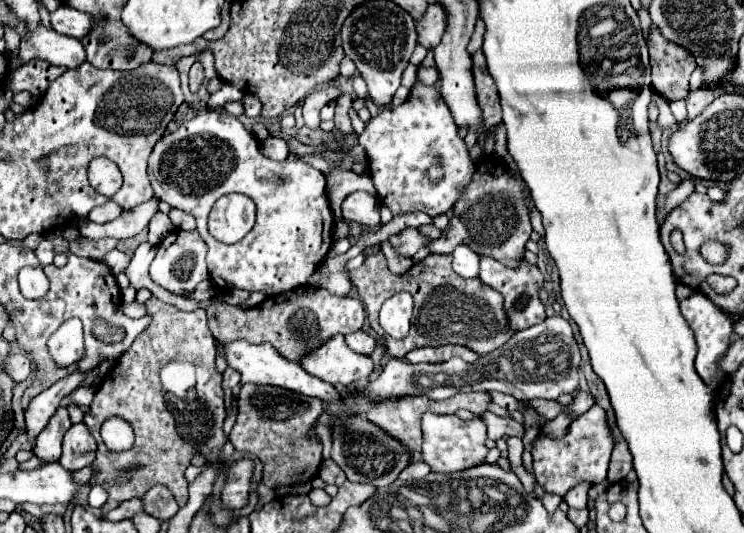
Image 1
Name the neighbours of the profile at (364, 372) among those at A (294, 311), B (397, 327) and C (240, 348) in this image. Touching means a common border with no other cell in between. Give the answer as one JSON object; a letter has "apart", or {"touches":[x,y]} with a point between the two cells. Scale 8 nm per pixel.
{"A":{"touches":[321,345]},"B":"apart","C":{"touches":[316,376]}}

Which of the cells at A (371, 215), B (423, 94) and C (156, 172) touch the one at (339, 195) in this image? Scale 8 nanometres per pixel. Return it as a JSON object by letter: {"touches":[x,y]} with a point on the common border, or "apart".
{"A":{"touches":[352,193]},"B":{"touches":[373,183]},"C":{"touches":[325,185]}}

